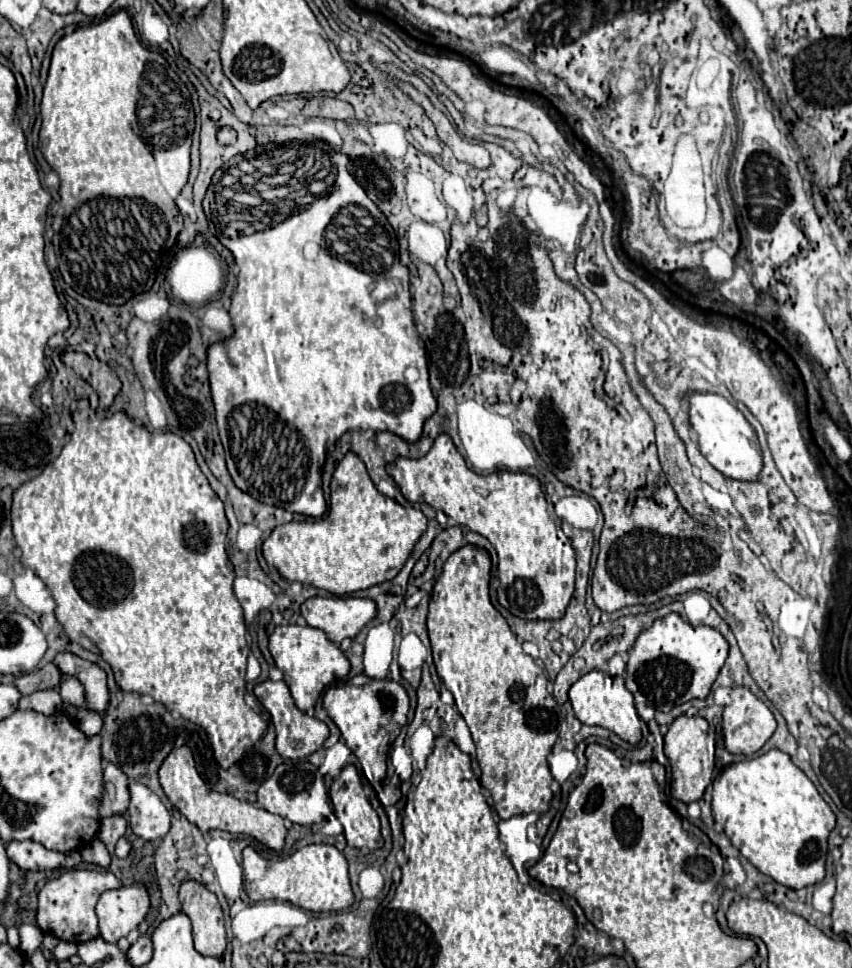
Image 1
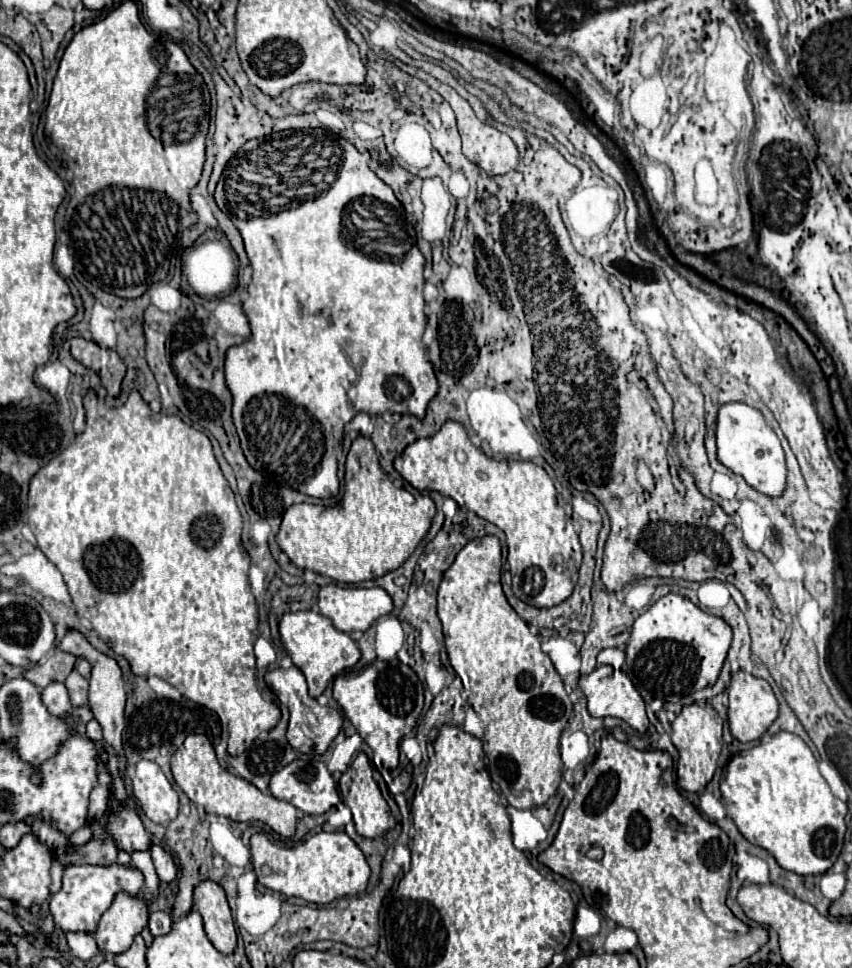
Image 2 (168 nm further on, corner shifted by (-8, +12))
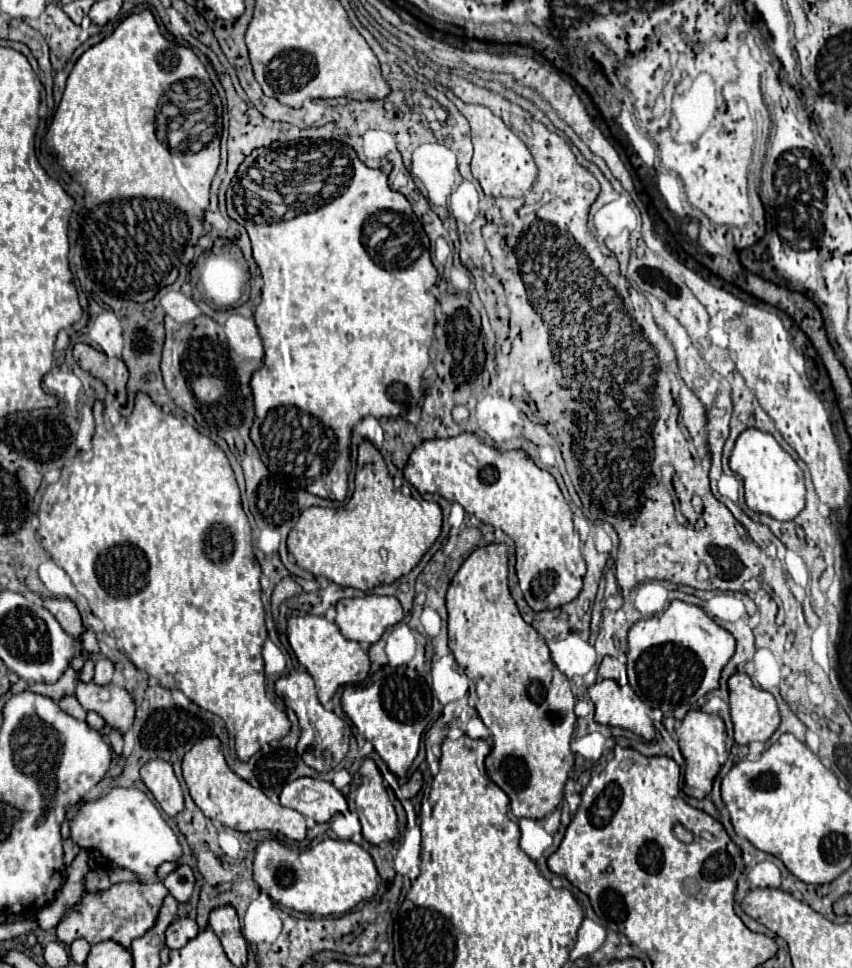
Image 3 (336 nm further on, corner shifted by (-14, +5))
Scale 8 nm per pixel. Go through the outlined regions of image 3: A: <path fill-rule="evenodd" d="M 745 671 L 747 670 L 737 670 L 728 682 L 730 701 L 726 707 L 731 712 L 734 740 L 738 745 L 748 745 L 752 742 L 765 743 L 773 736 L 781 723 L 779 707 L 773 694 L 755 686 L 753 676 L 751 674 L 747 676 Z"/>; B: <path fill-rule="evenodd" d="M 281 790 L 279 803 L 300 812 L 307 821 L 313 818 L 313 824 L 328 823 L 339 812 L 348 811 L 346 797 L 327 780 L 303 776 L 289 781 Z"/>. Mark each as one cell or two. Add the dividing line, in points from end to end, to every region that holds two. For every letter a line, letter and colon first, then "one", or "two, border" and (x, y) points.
A: one
B: one

